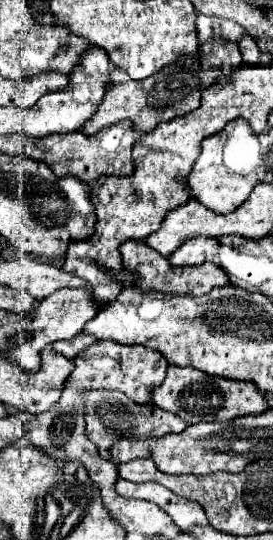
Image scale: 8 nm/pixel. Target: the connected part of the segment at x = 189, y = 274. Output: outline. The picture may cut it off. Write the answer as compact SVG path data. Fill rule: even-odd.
M144 240L124 242L120 246L120 252L122 252L124 268L140 274L140 282L138 282L140 290L158 290L158 292L170 292L170 294L180 294L180 296L184 294L202 296L202 294L208 294L212 288L224 288L230 284L230 280L226 278L226 272L220 266L212 262L202 262L196 266L170 266L170 260L158 254L154 248L150 248Z

